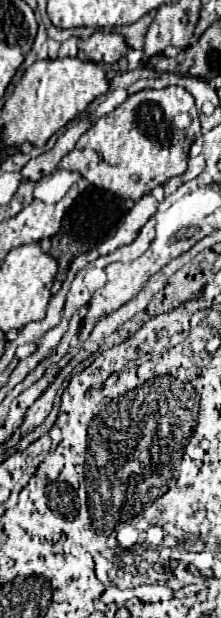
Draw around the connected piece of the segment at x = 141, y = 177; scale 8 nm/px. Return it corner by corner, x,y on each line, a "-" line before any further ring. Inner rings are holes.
184,88
140,90
110,114
98,118
94,126
82,134
76,148
60,160
58,168
78,172
88,184
108,190
122,200
138,202
156,186
186,172
188,150
198,134
200,122
194,98
-
184,116
188,116
188,126
180,128
176,118

